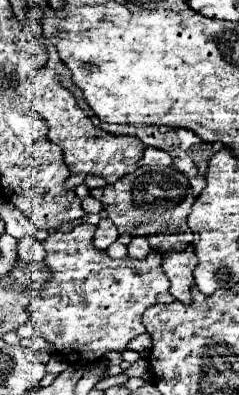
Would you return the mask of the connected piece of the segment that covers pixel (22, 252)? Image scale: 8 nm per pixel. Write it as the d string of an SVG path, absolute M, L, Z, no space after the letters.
M22 238L18 240L18 260L28 264L38 264L46 256L42 244L36 238Z

